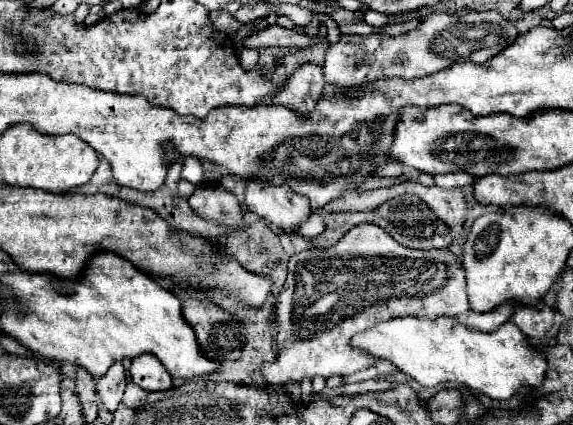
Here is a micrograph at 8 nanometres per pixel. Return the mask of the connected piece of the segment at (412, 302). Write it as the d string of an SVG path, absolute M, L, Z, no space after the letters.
M360 223L358 227L350 229L344 239L340 239L336 245L328 249L306 249L300 253L294 253L288 261L288 277L278 293L278 305L276 305L276 317L278 317L278 341L286 341L280 345L276 363L264 363L262 375L270 381L268 391L276 393L286 383L302 381L304 377L332 377L332 375L352 375L364 367L374 365L374 357L368 357L366 353L358 349L350 349L348 341L382 321L414 315L414 317L454 317L456 321L476 327L480 331L494 331L502 323L506 323L516 303L500 305L494 311L488 313L476 313L470 309L468 297L466 297L466 277L460 259L448 251L448 249L432 249L432 251L416 251L398 245L382 227L374 223Z

